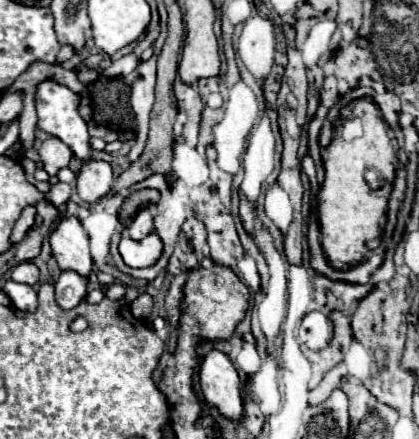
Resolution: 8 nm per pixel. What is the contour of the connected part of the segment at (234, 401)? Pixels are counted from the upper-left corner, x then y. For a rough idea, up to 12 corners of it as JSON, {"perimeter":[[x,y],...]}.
{"perimeter":[[211,350],[199,366],[209,406],[243,416],[241,382],[227,354]]}

